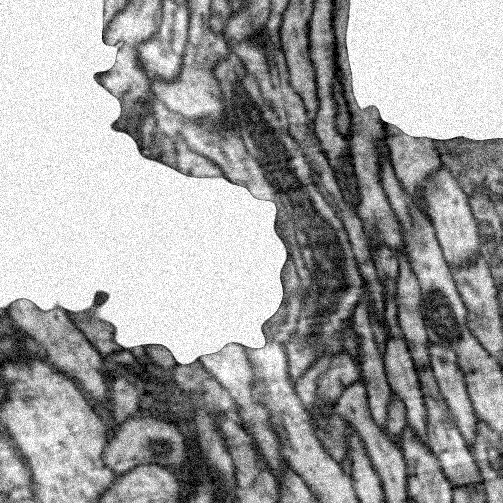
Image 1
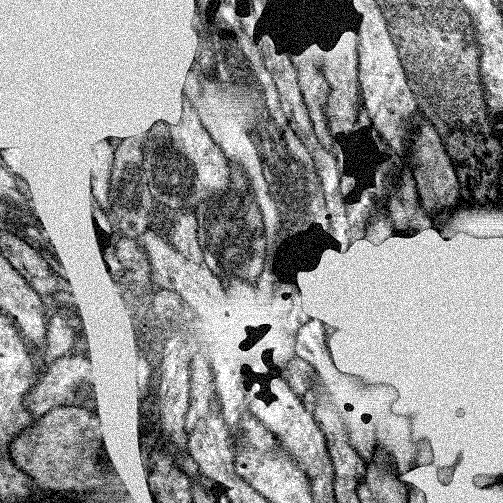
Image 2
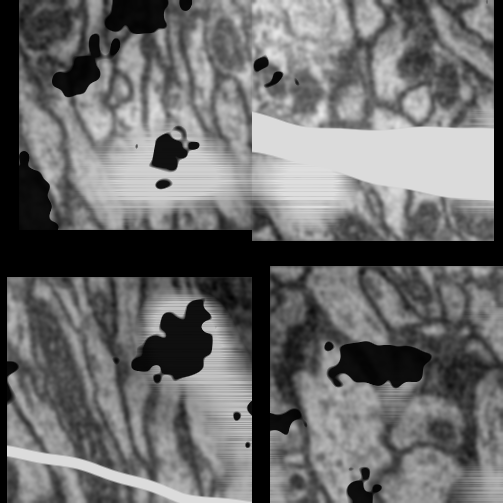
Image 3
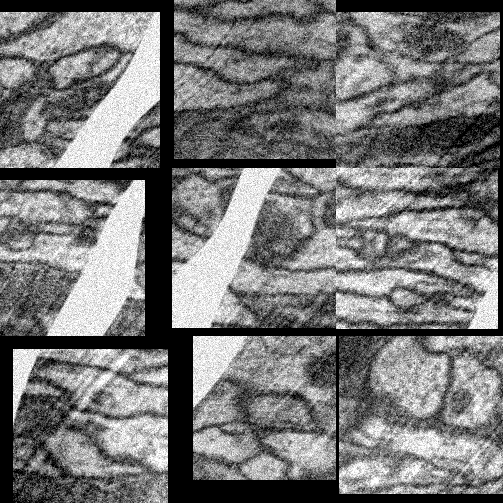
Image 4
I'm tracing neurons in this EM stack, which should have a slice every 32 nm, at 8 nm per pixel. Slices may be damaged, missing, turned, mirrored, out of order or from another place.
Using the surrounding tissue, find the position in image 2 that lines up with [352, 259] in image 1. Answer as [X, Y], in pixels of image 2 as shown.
[321, 197]

